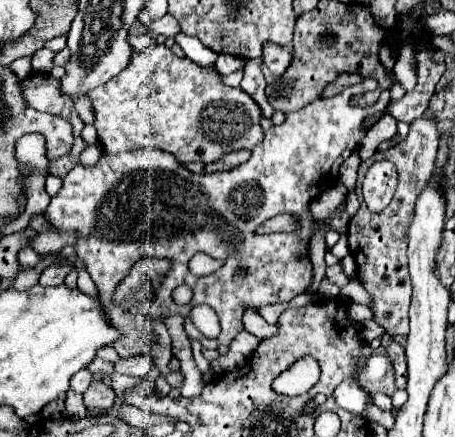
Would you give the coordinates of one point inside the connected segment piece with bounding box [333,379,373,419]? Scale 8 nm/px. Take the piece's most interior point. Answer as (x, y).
(349, 396)

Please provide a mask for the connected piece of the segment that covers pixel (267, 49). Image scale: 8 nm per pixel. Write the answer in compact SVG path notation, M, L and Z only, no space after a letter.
M267 41L263 45L263 63L269 67L269 71L277 77L281 77L281 73L285 73L287 63L291 63L291 51L283 45L277 45L273 41Z

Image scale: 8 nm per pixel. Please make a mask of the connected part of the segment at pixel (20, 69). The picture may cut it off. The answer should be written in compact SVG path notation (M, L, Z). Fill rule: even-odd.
M23 57L23 59L17 59L11 63L11 69L15 71L15 75L19 79L27 79L31 75L31 57Z

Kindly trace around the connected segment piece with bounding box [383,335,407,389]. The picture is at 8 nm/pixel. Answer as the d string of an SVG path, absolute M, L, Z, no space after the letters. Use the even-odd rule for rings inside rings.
M383 335L383 345L387 347L387 353L391 355L393 367L395 367L395 383L397 389L405 389L407 387L407 359L405 359L405 347L395 343L393 339L387 339L385 343L385 335Z

